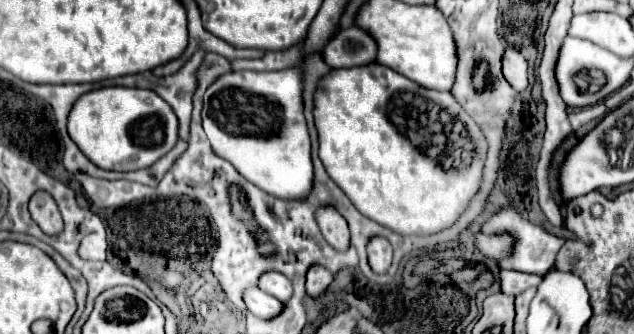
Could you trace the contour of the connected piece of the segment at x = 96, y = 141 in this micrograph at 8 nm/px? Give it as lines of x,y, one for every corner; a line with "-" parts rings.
108,86
76,100
68,114
68,134
96,166
130,172
152,166
176,144
178,120
172,108
152,90

